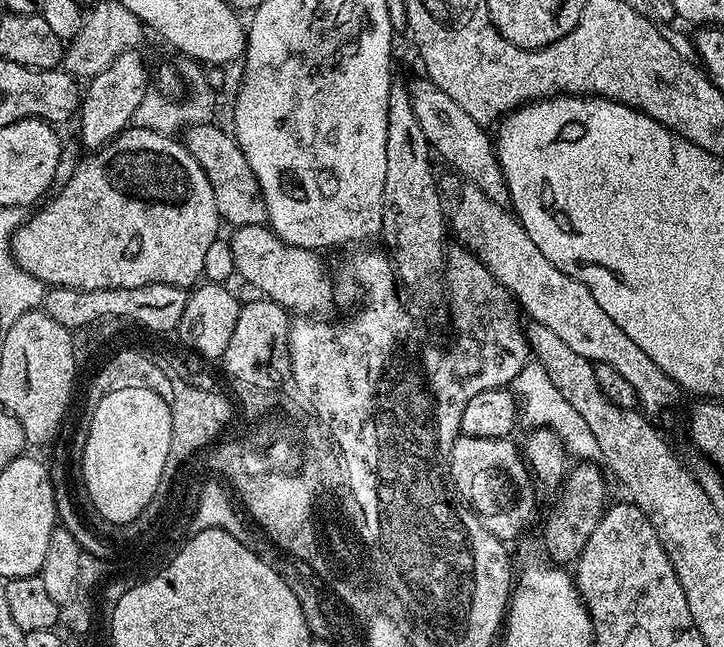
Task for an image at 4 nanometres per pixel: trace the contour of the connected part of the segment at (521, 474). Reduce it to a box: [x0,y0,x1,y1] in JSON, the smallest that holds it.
[448,434,536,542]

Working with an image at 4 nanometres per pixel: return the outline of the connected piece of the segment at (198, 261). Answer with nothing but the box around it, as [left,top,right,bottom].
[12,126,222,290]

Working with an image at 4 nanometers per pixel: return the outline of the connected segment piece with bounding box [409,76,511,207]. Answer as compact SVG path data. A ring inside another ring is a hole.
M425 76L418 78L409 85L411 106L418 117L418 124L422 127L429 147L439 159L441 157L464 176L463 179L467 183L480 189L486 198L490 198L496 205L509 207L511 205L509 187L506 186L505 175L502 174L501 164L497 160L491 135L488 136L485 127L476 123L454 98L442 91L432 80Z

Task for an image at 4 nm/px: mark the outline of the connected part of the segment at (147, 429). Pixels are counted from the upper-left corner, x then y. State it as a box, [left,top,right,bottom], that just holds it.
[78,388,170,521]

